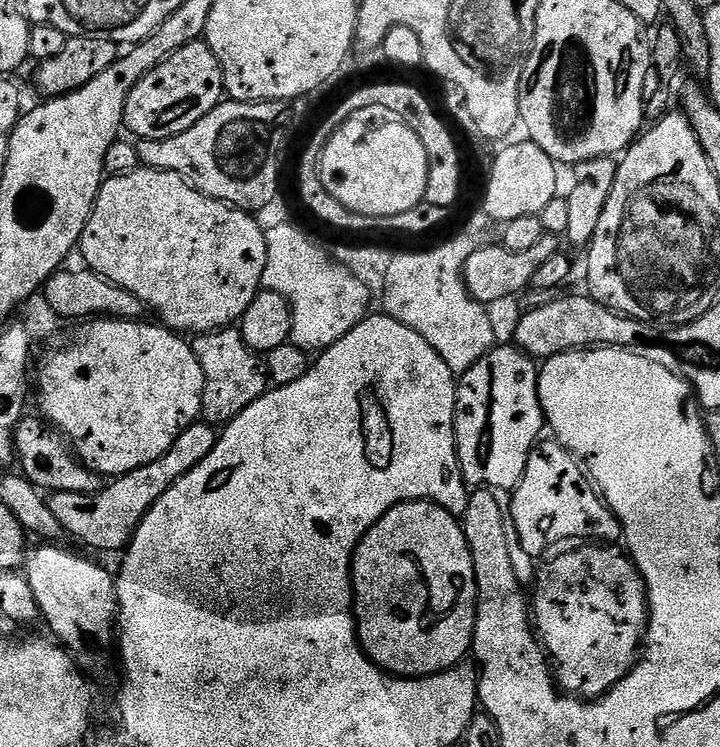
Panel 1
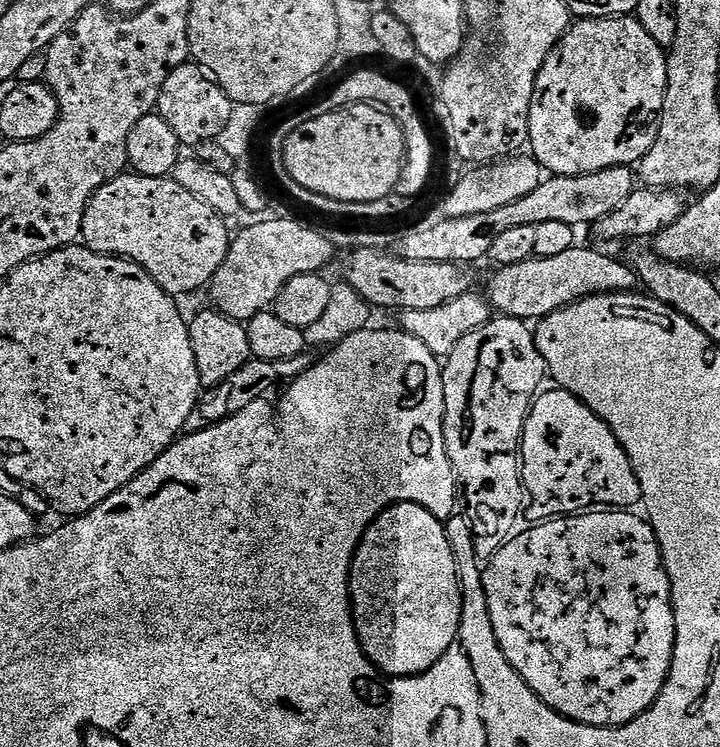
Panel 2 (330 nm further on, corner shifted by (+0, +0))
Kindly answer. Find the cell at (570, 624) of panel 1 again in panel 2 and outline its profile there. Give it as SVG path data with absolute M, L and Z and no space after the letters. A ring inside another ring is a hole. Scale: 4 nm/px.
M556 393L551 396L544 396L543 400L536 406L532 420L528 420L528 436L524 436L524 476L528 476L528 488L532 492L540 495L534 502L532 512L540 519L524 530L524 536L520 540L512 540L496 560L492 560L492 568L488 568L488 585L486 590L486 606L490 606L490 622L494 622L494 634L498 638L498 646L502 646L502 654L518 670L518 674L538 694L546 706L553 708L558 714L562 714L568 720L573 720L579 724L589 724L595 728L621 728L624 724L629 724L634 718L638 718L650 707L658 698L662 686L668 677L668 671L672 665L672 655L676 645L676 615L672 609L672 587L668 572L664 569L664 559L660 553L660 548L656 544L656 535L652 527L645 527L638 522L629 524L614 517L619 508L628 508L632 500L636 500L636 495L640 490L634 490L630 486L632 482L620 482L622 486L606 486L604 498L594 498L592 504L582 504L576 510L562 510L560 502L564 498L558 498L564 490L562 486L574 488L574 470L580 470L580 448L584 450L584 438L590 438L590 418L598 418L594 410L587 408L574 394L568 396ZM546 494L551 494L553 499L547 500ZM602 500L602 502L600 502ZM600 514L607 514L606 520L600 520ZM544 520L544 521L543 521Z

